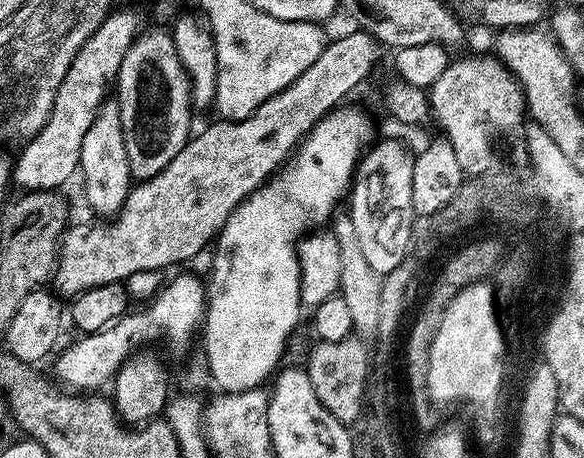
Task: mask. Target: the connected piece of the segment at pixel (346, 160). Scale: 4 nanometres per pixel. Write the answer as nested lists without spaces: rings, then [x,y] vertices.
[[[349,105],[332,110],[327,117],[314,124],[288,165],[250,198],[237,205],[235,212],[231,212],[227,224],[223,224],[215,239],[213,267],[207,274],[203,349],[210,364],[210,375],[214,377],[218,391],[238,394],[244,390],[258,389],[264,383],[261,381],[265,377],[268,379],[282,365],[281,357],[285,354],[285,345],[288,344],[289,337],[303,313],[301,265],[297,259],[296,245],[306,232],[320,231],[324,227],[321,225],[325,221],[326,225],[338,213],[337,205],[346,201],[358,173],[363,157],[361,145],[374,141],[372,120],[363,111]]]

